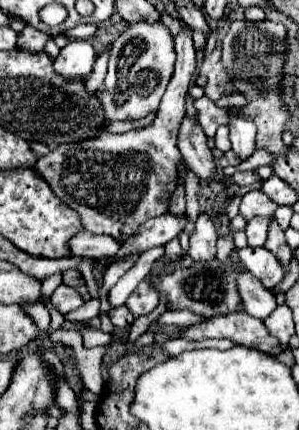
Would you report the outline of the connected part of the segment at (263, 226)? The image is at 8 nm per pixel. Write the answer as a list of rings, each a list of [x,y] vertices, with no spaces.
[[[254,217],[246,225],[246,235],[248,235],[248,245],[250,247],[264,247],[264,241],[268,237],[268,221],[270,217]]]

